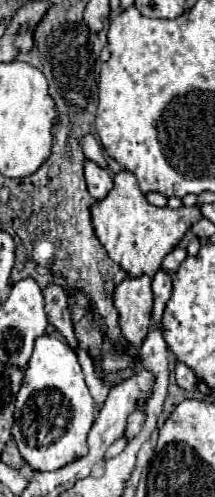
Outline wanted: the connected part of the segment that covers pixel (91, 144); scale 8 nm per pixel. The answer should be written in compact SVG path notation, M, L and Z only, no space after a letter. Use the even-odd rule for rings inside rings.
M85 135L85 137L83 137L83 141L81 141L81 145L83 145L83 153L85 153L85 157L87 157L87 159L91 159L91 161L95 161L97 165L105 167L105 159L103 159L101 147L99 147L99 143L95 141L95 137L93 137L93 135Z

